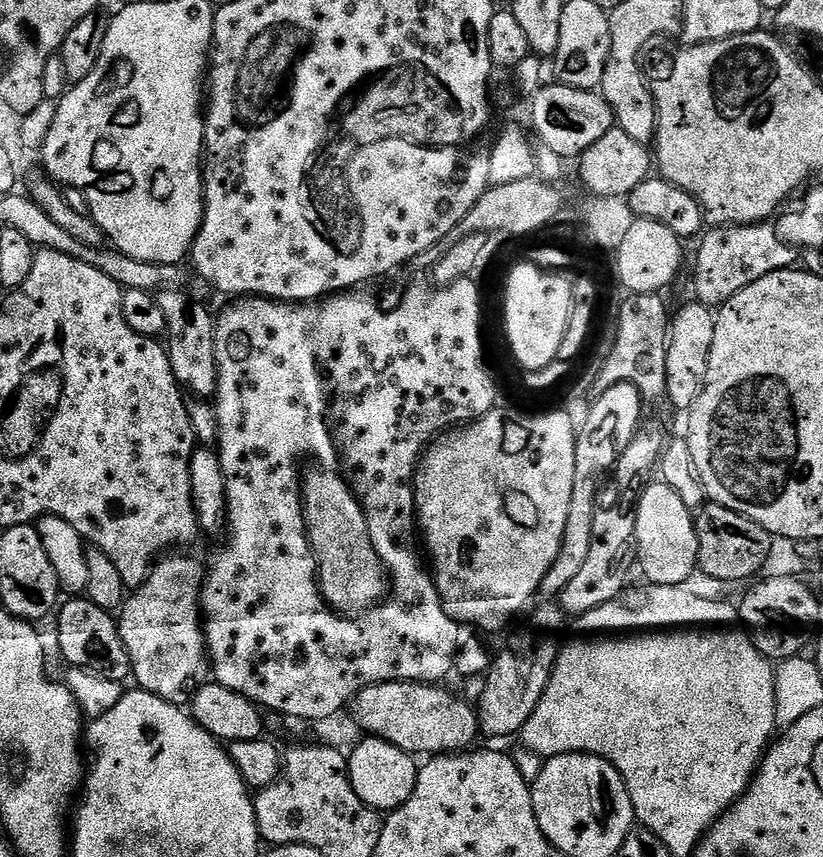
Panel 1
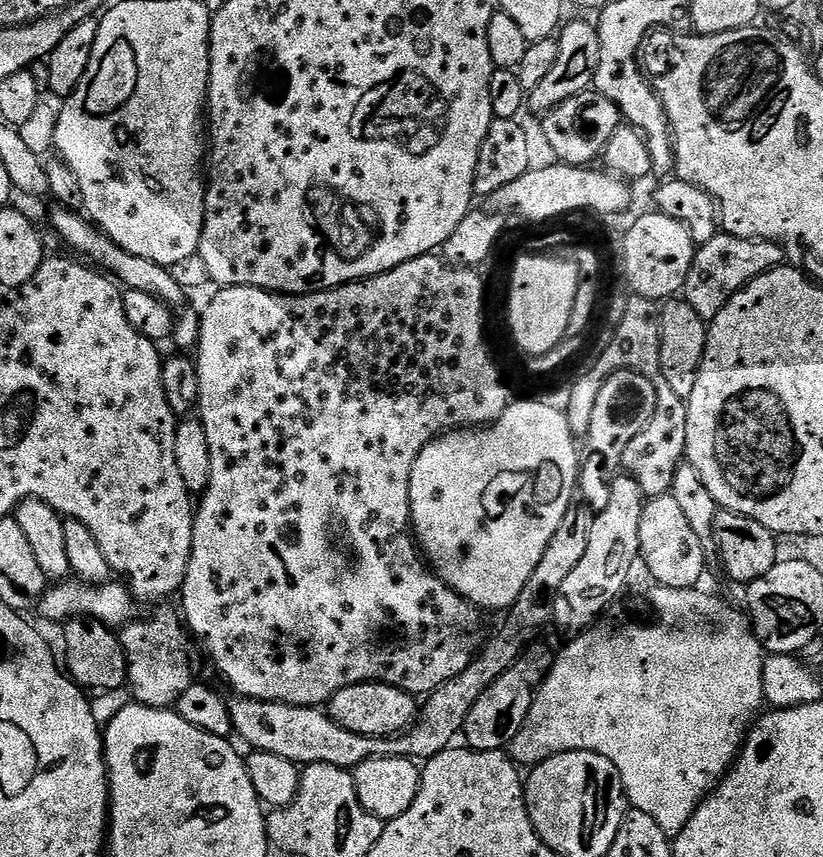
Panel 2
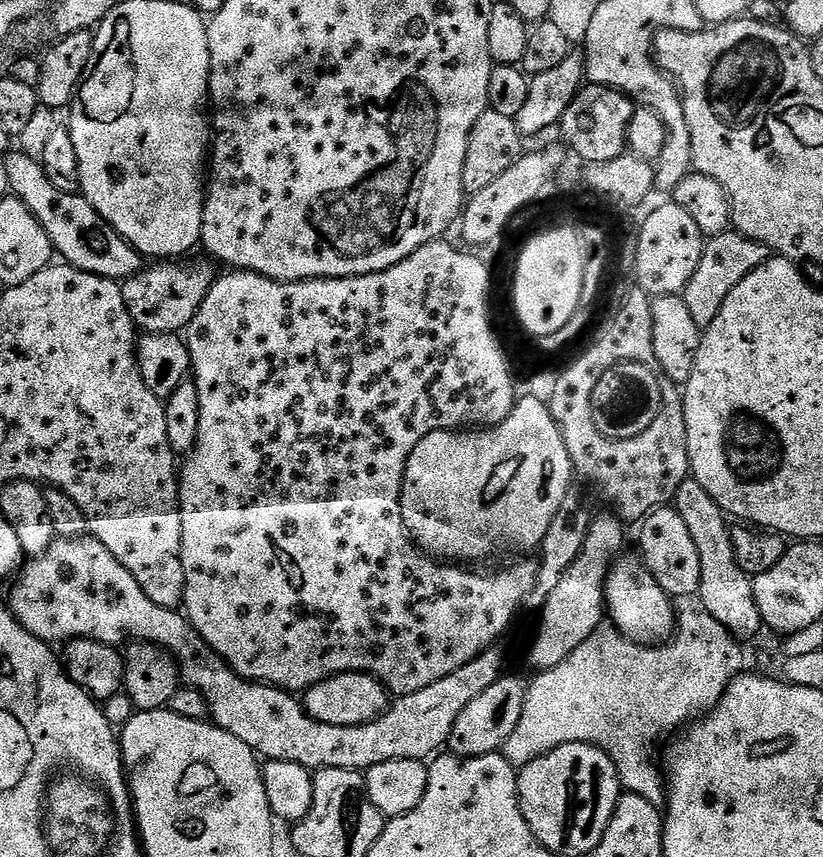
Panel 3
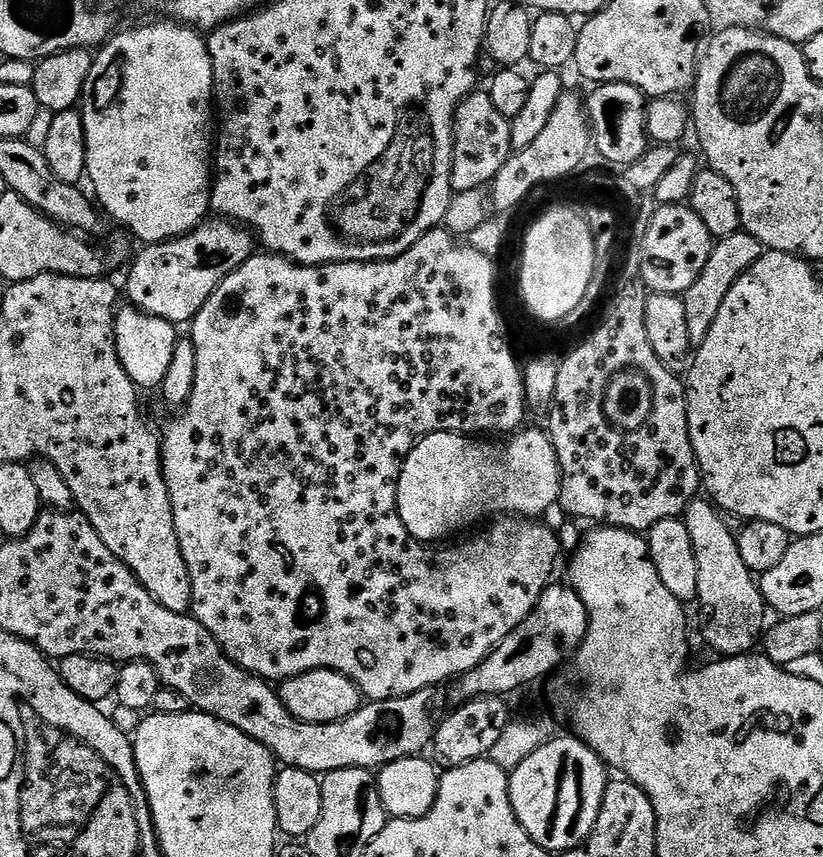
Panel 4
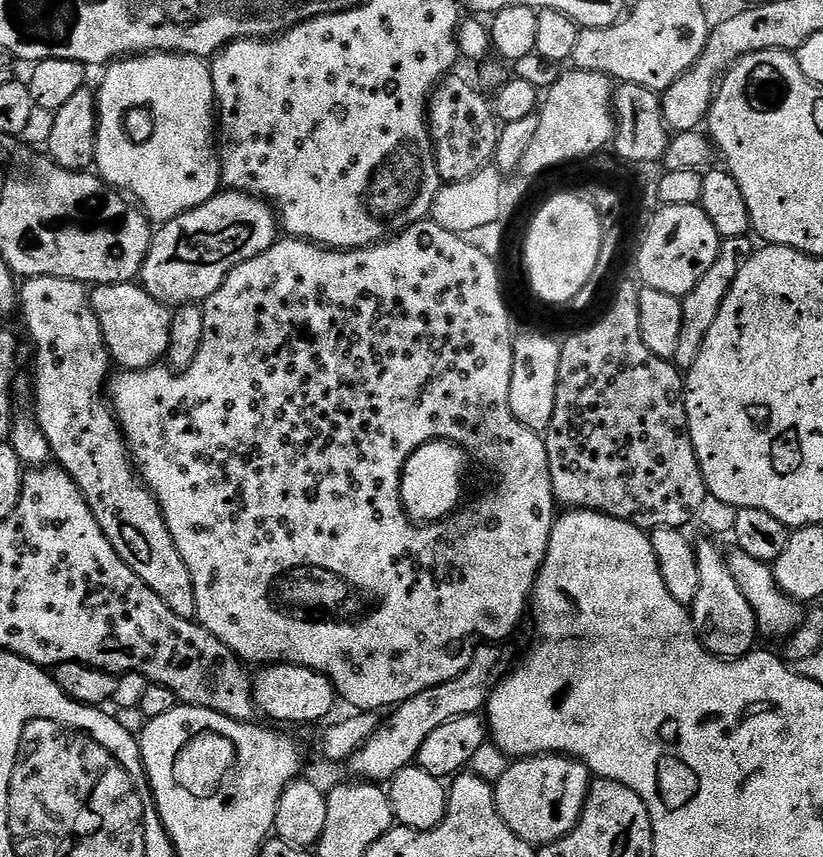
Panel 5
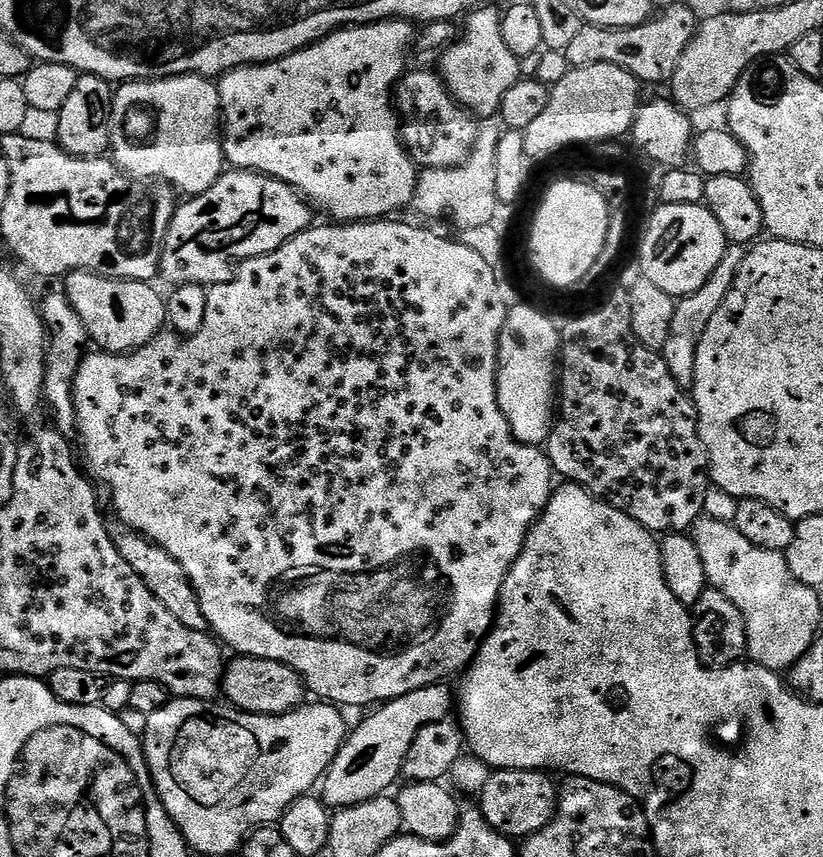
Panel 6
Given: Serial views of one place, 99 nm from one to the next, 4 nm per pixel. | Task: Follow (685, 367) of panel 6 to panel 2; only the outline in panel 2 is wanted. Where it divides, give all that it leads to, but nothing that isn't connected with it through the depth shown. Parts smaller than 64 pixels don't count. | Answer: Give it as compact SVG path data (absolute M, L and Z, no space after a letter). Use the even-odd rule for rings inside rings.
M721 234L710 238L710 242L699 245L696 250L696 257L690 266L690 274L684 283L682 298L694 311L706 322L712 321L756 276L763 272L769 272L771 268L777 267L784 256L785 249L779 243L770 240L747 240Z

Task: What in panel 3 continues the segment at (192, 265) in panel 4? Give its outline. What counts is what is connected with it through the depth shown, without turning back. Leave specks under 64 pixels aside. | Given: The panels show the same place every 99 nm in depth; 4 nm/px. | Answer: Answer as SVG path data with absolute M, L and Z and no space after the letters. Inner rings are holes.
M156 262L153 268L145 267L123 281L126 310L130 310L130 318L141 333L183 333L188 323L200 313L202 302L214 283L213 265L208 263L201 268L191 268L180 263L184 262Z

